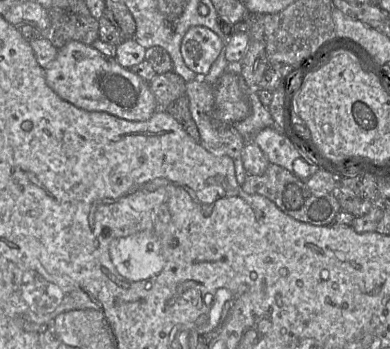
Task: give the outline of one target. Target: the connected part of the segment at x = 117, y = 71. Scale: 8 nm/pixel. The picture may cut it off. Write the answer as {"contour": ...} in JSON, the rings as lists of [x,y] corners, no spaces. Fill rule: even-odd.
{"contour":[[[70,41],[45,69],[48,86],[63,100],[89,112],[106,112],[128,121],[146,121],[157,110],[149,83],[92,45]]]}

